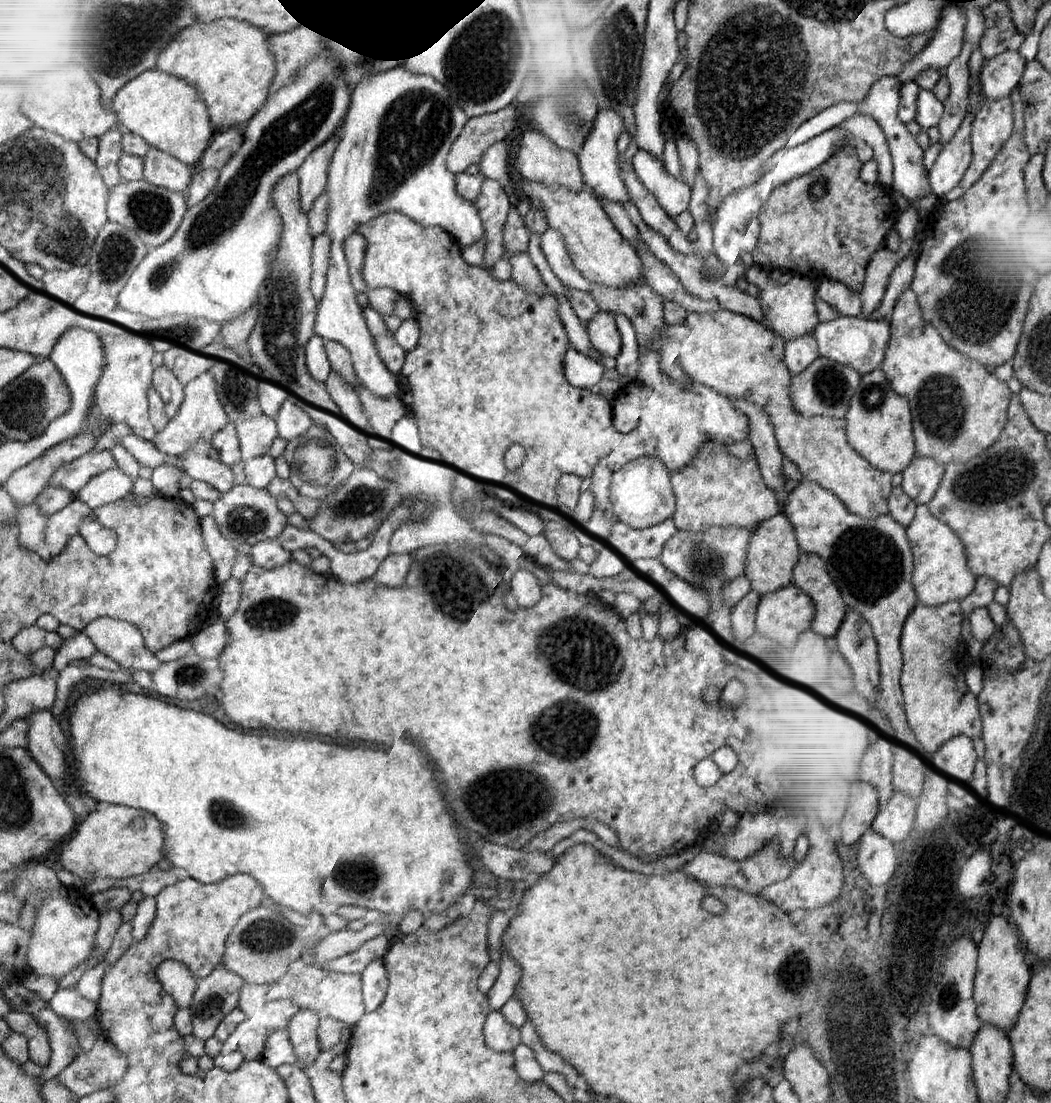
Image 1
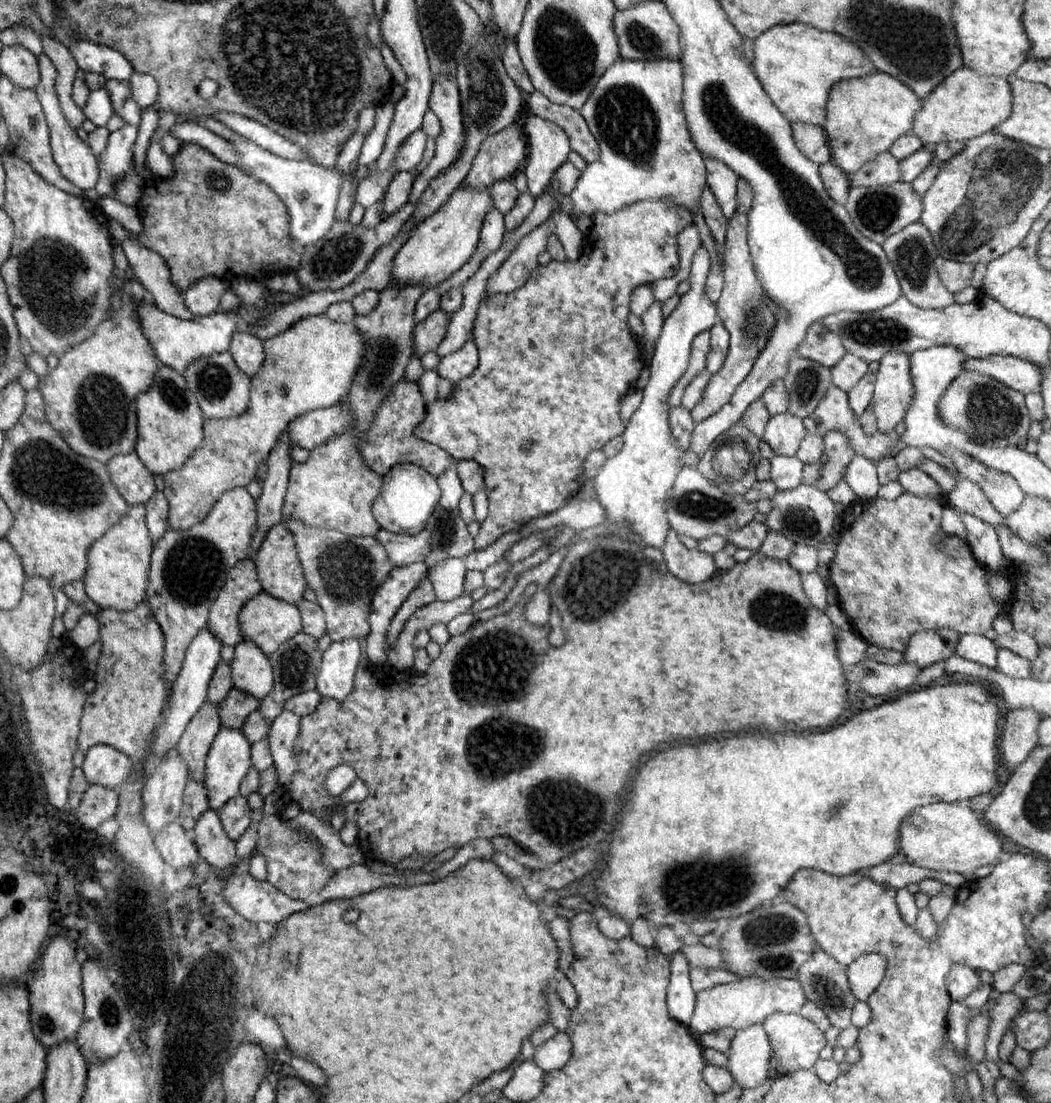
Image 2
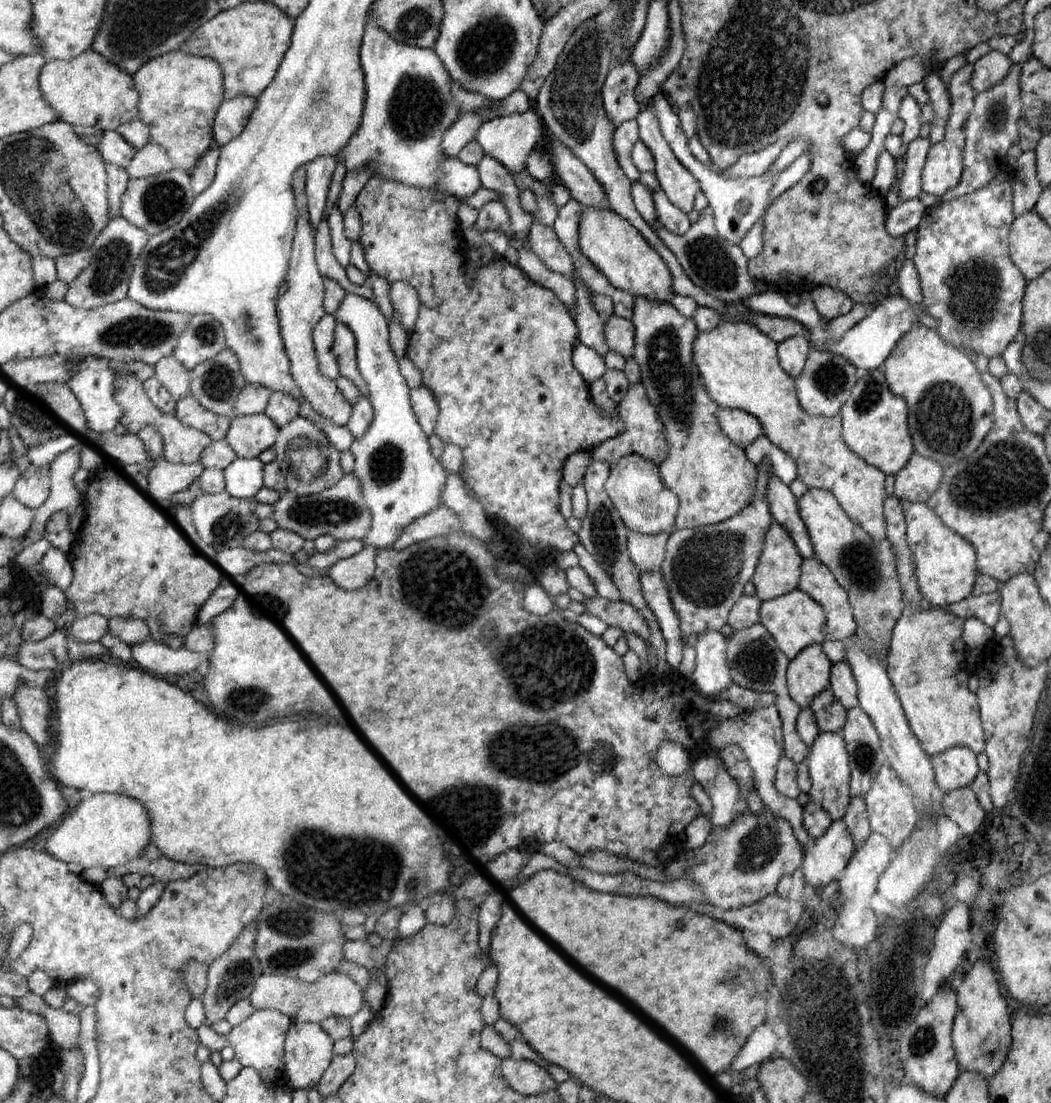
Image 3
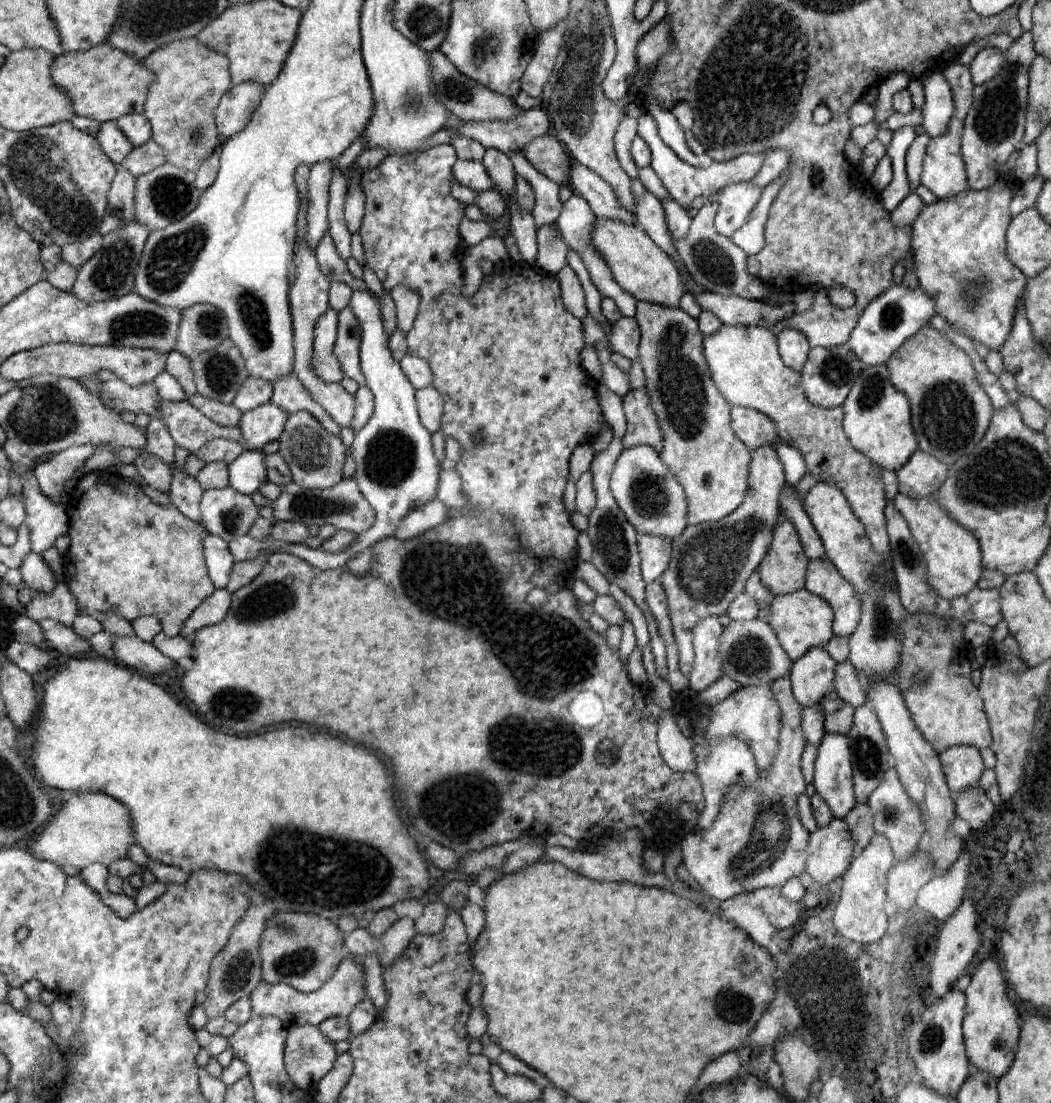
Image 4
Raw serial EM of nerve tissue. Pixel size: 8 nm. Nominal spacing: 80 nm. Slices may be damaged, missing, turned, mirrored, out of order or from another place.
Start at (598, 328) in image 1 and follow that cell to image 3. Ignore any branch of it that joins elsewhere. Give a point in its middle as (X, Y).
(620, 335)

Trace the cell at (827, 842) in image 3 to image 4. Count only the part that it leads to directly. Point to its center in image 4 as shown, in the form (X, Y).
(830, 851)

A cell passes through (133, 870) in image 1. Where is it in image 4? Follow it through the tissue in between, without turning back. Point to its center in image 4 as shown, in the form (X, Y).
(90, 829)

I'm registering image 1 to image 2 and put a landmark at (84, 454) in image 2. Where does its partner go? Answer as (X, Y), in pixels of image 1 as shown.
(968, 453)

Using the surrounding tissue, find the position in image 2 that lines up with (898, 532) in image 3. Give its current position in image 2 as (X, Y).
(155, 532)

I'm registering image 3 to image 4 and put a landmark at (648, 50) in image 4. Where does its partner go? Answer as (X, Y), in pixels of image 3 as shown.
(647, 51)

